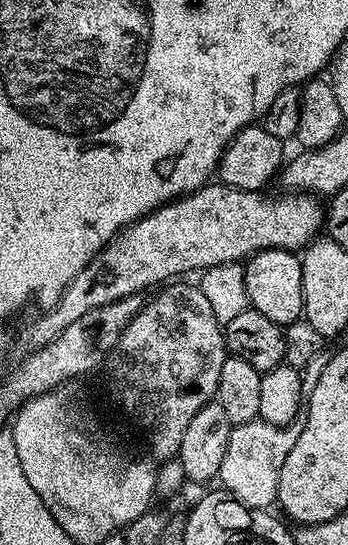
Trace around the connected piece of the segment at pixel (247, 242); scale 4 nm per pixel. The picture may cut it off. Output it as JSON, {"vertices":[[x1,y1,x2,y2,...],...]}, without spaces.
{"vertices":[[205,184,125,226,70,280,55,306,45,309,41,318,21,324,17,344,25,346,23,349,28,352,38,350,70,328,74,320,86,316,86,312,94,312,102,304,114,304,131,294,143,295,151,286,159,287,169,280,188,276,184,274,195,275,231,262,243,263,263,250,303,251,325,225,325,207,311,193,267,198,267,193,258,190,212,185]]}

